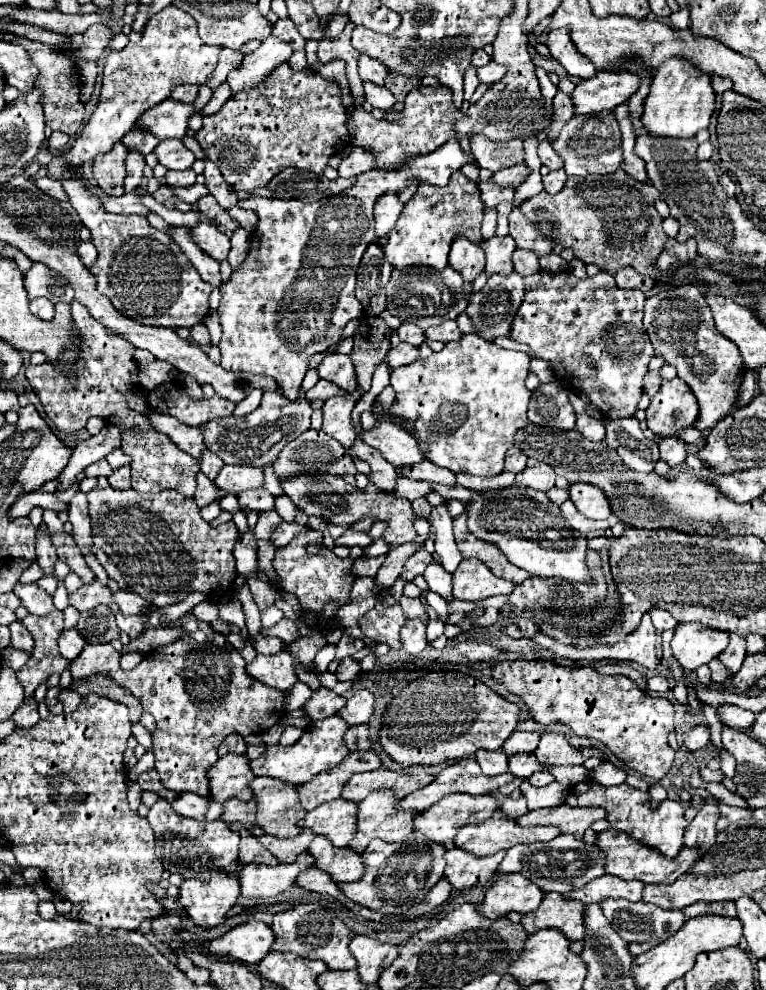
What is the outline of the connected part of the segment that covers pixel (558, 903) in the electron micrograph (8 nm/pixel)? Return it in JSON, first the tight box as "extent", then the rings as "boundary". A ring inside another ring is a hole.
{"extent":[520,892,586,940],"boundary":[[[546,892],[538,910],[522,916],[520,924],[528,934],[534,934],[542,928],[558,928],[570,940],[584,938],[584,914],[586,906],[564,898],[560,892]]]}

